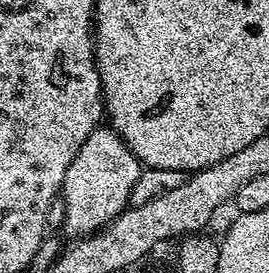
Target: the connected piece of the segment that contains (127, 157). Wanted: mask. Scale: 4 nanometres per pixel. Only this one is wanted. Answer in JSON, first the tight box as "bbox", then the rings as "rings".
{"bbox":[60,127,142,239],"rings":[[[112,127],[93,129],[83,147],[79,147],[79,155],[71,159],[60,192],[63,201],[65,197],[65,229],[70,238],[80,239],[98,233],[124,209],[130,208],[131,187],[135,187],[135,179],[139,179],[142,168],[141,160]]]}

